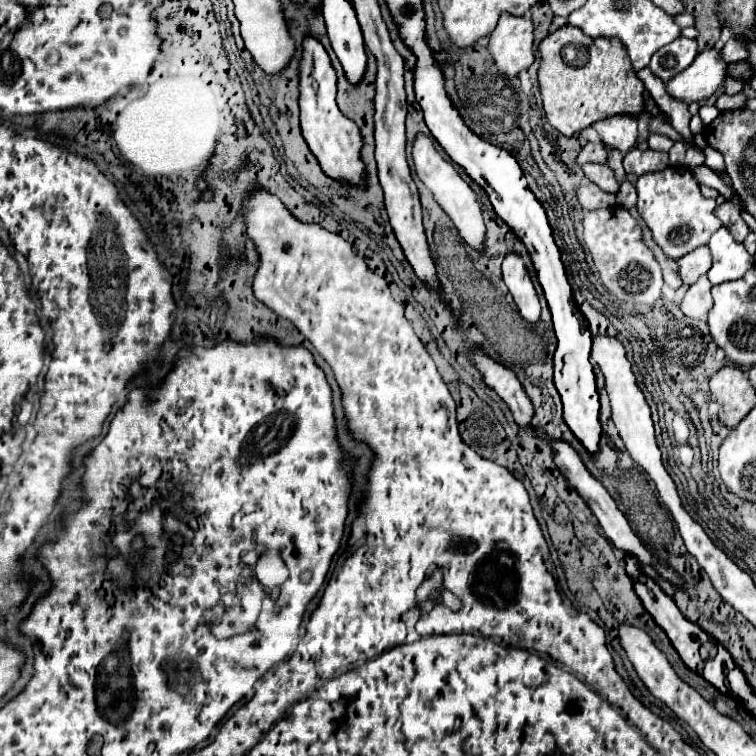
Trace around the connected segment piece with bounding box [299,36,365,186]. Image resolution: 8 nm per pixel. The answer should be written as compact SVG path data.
M305 36L301 44L301 62L299 62L299 108L301 108L301 130L311 152L319 160L323 172L335 180L345 180L349 184L365 184L365 166L359 160L361 136L359 128L345 118L335 102L337 76L331 66L331 58L313 36Z

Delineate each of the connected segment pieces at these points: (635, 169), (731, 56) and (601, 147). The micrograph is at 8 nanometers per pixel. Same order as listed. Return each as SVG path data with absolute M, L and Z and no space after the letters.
M631 148L631 152L627 152L627 156L625 156L625 160L623 160L623 166L625 166L627 180L629 180L631 184L635 184L641 174L667 168L667 166L669 166L669 158L667 158L665 152Z
M733 38L729 39L720 52L722 59L728 64L747 59L747 48L738 42Z
M597 142L597 144L587 144L579 156L577 156L577 164L587 164L587 162L599 162L603 164L607 158L607 150L605 150L605 144L603 142Z

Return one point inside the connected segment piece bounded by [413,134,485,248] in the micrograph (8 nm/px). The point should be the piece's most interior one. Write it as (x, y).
(451, 192)

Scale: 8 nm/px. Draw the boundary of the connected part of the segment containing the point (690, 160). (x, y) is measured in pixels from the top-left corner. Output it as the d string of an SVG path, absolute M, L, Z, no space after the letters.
M687 148L687 154L685 154L685 166L687 166L687 168L701 166L703 162L705 162L705 156L703 156L703 152L699 152L699 150L693 150L693 148Z

